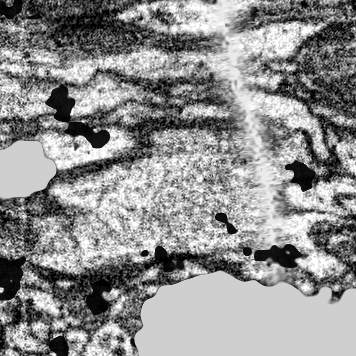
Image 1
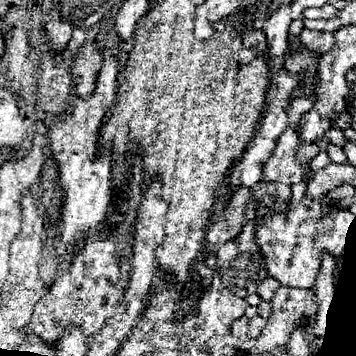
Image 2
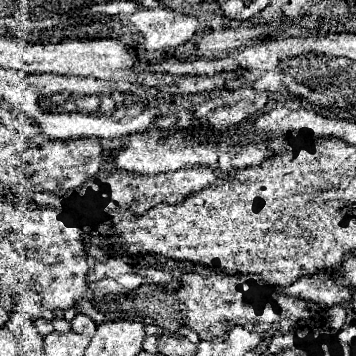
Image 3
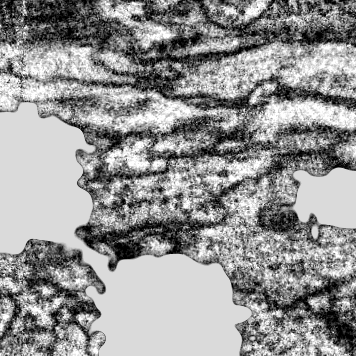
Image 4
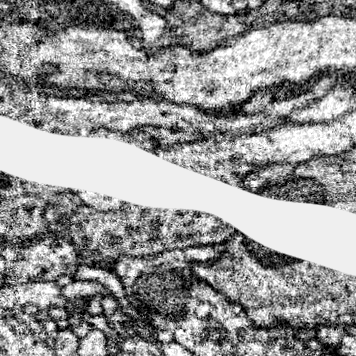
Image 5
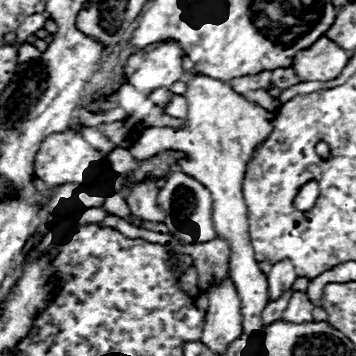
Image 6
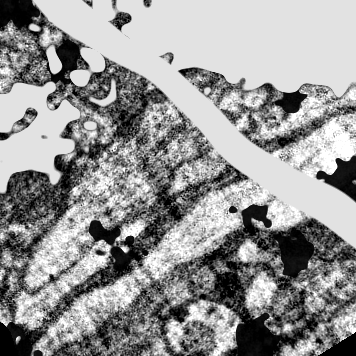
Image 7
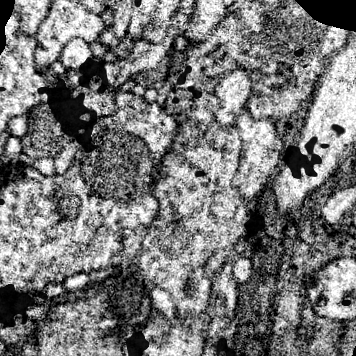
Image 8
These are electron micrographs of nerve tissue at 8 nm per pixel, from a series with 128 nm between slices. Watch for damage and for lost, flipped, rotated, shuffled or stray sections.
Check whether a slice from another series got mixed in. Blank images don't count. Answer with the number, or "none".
6

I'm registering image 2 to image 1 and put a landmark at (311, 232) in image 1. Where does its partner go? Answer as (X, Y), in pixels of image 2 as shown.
(243, 44)

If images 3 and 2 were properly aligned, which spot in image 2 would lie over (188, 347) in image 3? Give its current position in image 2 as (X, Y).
(315, 192)

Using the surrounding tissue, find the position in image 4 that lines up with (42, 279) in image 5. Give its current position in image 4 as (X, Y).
(48, 263)

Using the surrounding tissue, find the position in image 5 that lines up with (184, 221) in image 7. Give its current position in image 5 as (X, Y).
(184, 100)

